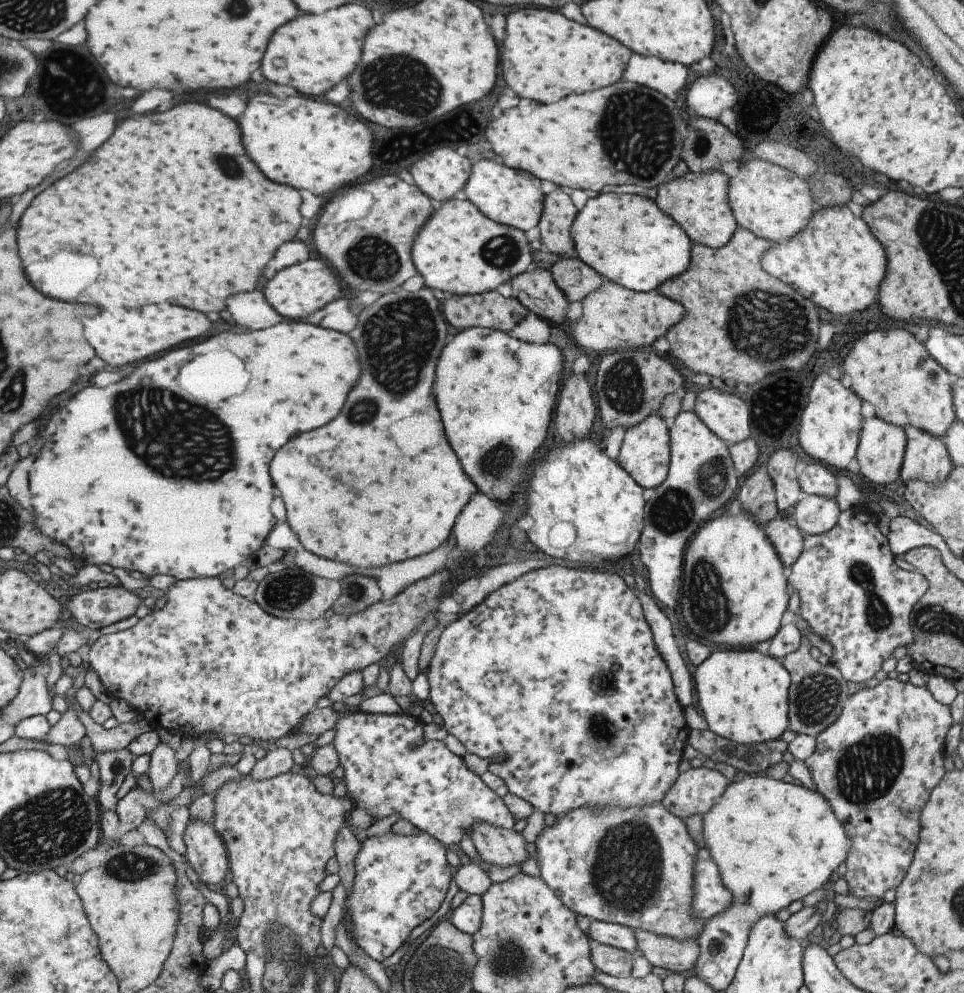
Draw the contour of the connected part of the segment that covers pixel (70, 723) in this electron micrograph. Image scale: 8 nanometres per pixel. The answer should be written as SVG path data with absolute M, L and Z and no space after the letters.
M79 674L74 683L75 688L64 694L68 698L67 711L62 715L60 721L49 730L47 738L43 738L48 745L60 744L69 748L77 742L81 742L83 736L88 735L83 718L79 718L79 714L77 714L78 702L75 697L76 691L85 684L85 676Z

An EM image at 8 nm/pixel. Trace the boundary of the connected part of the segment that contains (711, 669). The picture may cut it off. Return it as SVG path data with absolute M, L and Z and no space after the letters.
M727 647L715 650L693 670L693 684L697 694L699 715L707 723L708 730L716 736L729 739L736 744L756 744L779 739L787 729L789 672L771 656L763 656L751 648Z

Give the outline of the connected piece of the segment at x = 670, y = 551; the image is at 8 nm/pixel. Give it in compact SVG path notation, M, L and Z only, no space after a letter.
M680 411L668 427L668 472L663 483L643 506L643 529L635 553L649 573L649 588L655 600L671 609L681 584L681 558L689 538L738 491L736 471L727 445L693 411Z

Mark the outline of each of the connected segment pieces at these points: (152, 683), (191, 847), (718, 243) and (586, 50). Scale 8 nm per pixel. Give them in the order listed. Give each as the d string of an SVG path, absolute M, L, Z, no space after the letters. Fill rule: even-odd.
M441 568L440 571L436 571L427 578L417 580L414 584L407 586L405 590L395 594L393 598L379 600L379 602L367 606L365 610L361 610L353 616L331 614L327 618L321 617L313 621L281 619L265 613L251 599L241 598L233 590L225 588L216 577L197 576L197 578L177 580L165 589L164 596L167 597L167 602L165 602L163 608L151 611L147 616L140 619L137 626L130 630L114 634L101 634L90 646L88 663L106 692L117 699L124 699L131 703L143 720L141 723L150 729L163 728L163 730L179 734L180 737L183 735L199 737L207 732L218 737L233 734L233 736L238 737L247 736L247 738L255 741L277 740L277 738L294 733L302 719L314 709L315 702L319 698L325 697L325 694L333 688L337 680L341 679L341 676L345 676L347 672L353 672L353 670L361 671L369 664L381 664L384 656L387 656L395 646L399 646L415 628L419 628L423 624L423 618L433 615L433 612L438 610L439 600L441 600L443 594L443 584L448 581L448 576L449 574ZM423 604L431 606L431 610L429 612L423 610Z
M187 820L182 840L184 856L201 882L212 887L227 874L228 861L223 840L215 832L213 824L199 820Z
M689 171L677 178L670 176L668 181L657 186L654 202L661 212L665 212L665 216L669 216L685 232L692 243L720 248L729 242L738 226L727 204L727 180L725 174L717 171L701 174Z
M519 8L507 14L505 40L501 44L501 74L519 96L541 104L557 102L567 94L597 90L621 78L631 52L599 30L579 26L553 10Z

